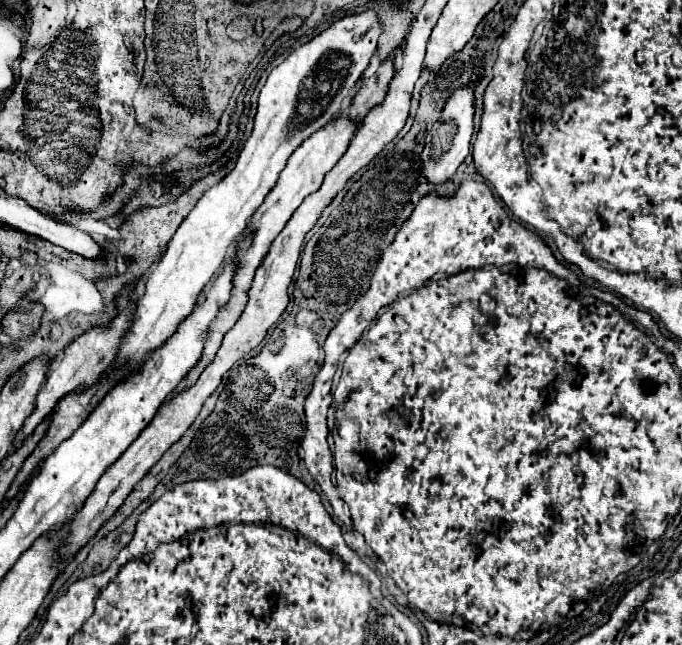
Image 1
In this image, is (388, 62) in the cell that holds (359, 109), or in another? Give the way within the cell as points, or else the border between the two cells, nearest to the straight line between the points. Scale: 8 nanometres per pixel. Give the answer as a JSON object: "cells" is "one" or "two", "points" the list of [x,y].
{"cells":"one","points":[[375,96]]}

